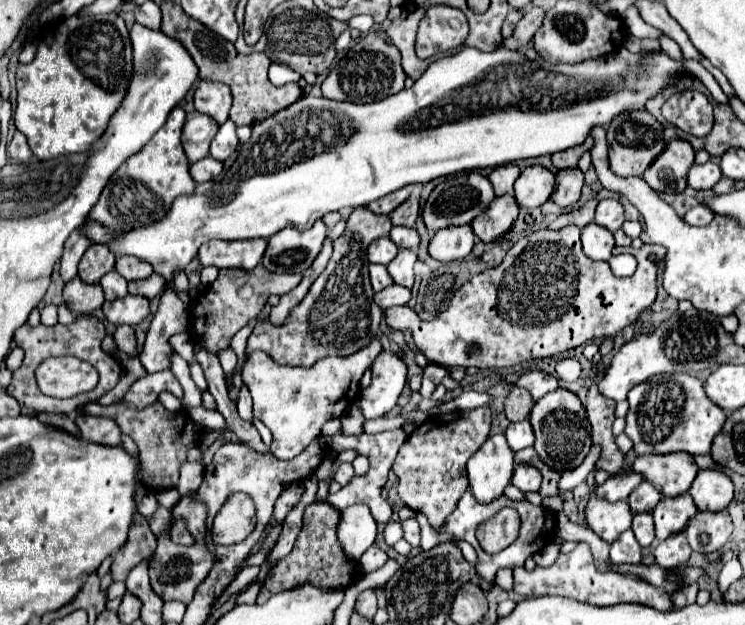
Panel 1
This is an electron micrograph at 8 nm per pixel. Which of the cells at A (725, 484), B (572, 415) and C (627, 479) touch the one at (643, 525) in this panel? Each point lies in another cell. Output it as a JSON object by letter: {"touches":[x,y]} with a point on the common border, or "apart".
{"A":"apart","B":"apart","C":"apart"}

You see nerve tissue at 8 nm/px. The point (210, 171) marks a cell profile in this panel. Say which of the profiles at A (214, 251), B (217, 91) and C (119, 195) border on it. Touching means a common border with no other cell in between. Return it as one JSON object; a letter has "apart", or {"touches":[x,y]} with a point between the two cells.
{"A":"apart","B":"apart","C":{"touches":[190,175]}}

